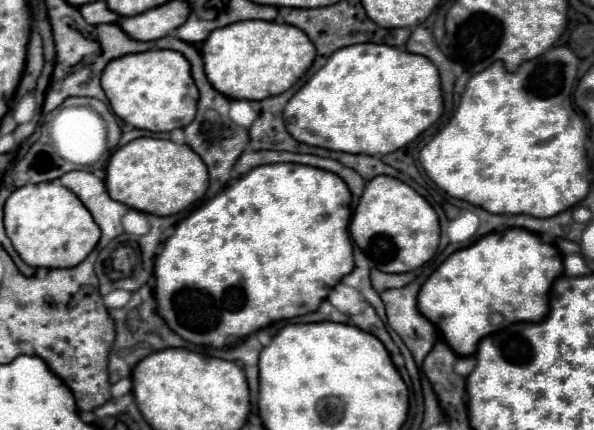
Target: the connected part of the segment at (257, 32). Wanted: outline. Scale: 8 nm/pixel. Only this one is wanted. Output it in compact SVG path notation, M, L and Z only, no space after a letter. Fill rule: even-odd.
M240 21L212 31L204 41L202 57L212 87L232 99L260 101L290 89L312 65L316 49L294 25L274 21Z

